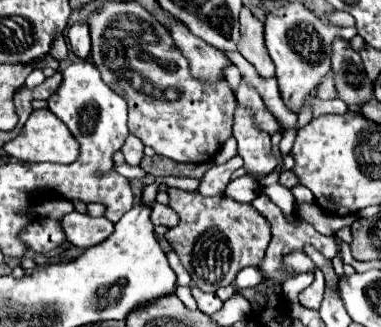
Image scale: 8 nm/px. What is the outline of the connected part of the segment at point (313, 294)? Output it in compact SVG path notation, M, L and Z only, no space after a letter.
M317 270L313 284L307 286L307 288L299 294L301 304L303 304L305 308L309 308L309 310L319 310L319 306L321 306L321 296L323 296L323 288L325 288L325 278L323 278L323 272Z

